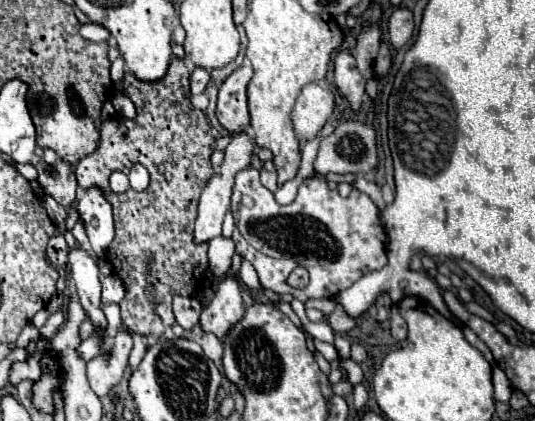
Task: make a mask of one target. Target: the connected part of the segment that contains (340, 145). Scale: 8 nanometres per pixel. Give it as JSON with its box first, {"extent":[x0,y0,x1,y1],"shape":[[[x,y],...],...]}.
{"extent":[314,120,378,174],"shape":[[[342,120],[340,126],[320,142],[318,158],[314,162],[316,172],[320,174],[368,174],[378,164],[378,150],[376,150],[376,132],[372,126],[358,122],[358,120]]]}

